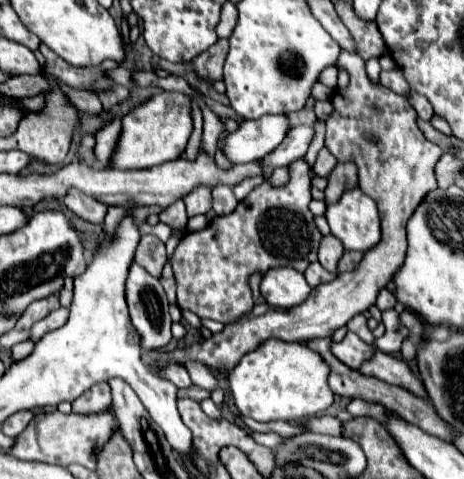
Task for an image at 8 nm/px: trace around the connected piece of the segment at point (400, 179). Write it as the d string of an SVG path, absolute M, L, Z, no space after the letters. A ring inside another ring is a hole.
M341 49L341 55L337 59L337 65L343 67L345 71L349 71L349 87L347 89L337 89L337 93L333 95L333 105L335 105L335 113L327 119L327 131L325 131L325 147L335 155L335 159L339 163L347 163L353 161L359 169L359 187L363 193L367 193L369 197L375 199L377 207L379 207L379 215L381 215L381 243L375 245L373 249L369 249L363 257L363 261L357 265L357 269L349 271L349 273L339 273L331 283L323 283L319 287L315 287L311 291L311 295L307 297L307 301L303 301L297 307L291 309L281 309L281 307L273 307L267 303L255 305L249 313L241 315L239 319L235 319L233 323L227 323L223 327L221 333L211 335L209 339L201 341L201 343L193 343L185 349L175 349L169 353L161 353L157 359L157 375L163 377L161 369L167 363L179 363L185 365L187 361L199 361L209 369L217 369L219 373L229 373L239 359L257 349L263 341L275 337L281 341L297 341L297 343L307 343L313 339L321 339L321 337L331 337L339 327L347 325L349 319L353 319L355 315L367 311L371 305L375 305L375 299L379 295L379 291L395 277L395 273L399 271L399 267L405 261L405 253L407 253L407 233L405 233L405 225L411 219L411 215L415 213L417 205L423 201L423 197L431 191L437 189L437 181L433 175L433 167L437 163L437 159L443 155L441 147L437 147L435 143L427 141L425 135L421 133L421 129L417 127L417 111L409 105L407 99L401 99L401 95L393 95L391 91L385 91L385 87L381 85L373 85L365 73L365 63L361 63L361 57Z

